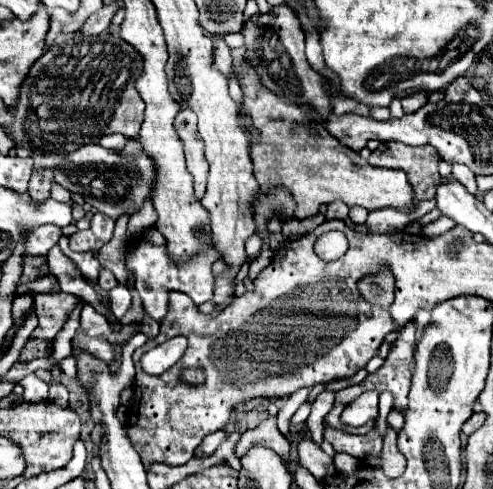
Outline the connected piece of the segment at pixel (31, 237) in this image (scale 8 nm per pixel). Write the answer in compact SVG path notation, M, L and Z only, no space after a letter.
M39 225L25 239L25 255L37 257L47 255L53 245L57 245L61 237L61 229L55 225Z

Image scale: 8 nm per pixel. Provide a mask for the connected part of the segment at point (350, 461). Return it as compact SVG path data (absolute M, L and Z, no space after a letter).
M337 453L333 457L333 461L335 461L335 467L337 467L339 473L353 473L361 465L355 457L349 457L349 455L343 455L343 453Z

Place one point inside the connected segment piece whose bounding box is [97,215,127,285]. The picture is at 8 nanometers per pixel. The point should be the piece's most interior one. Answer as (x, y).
(112, 256)

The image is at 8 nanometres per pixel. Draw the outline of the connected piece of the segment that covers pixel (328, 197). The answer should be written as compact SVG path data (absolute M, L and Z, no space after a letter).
M243 65L241 73L241 87L245 93L243 109L253 117L253 125L261 131L261 139L251 143L255 177L263 191L267 191L271 185L287 187L297 201L297 219L313 217L321 203L333 203L337 199L341 199L349 207L359 205L367 211L393 207L409 215L417 209L415 191L403 171L371 167L351 147L343 147L339 141L327 135L327 131L313 135L305 127L299 127L307 125L309 121L309 115L301 107L283 103L273 93L267 93L251 67Z

